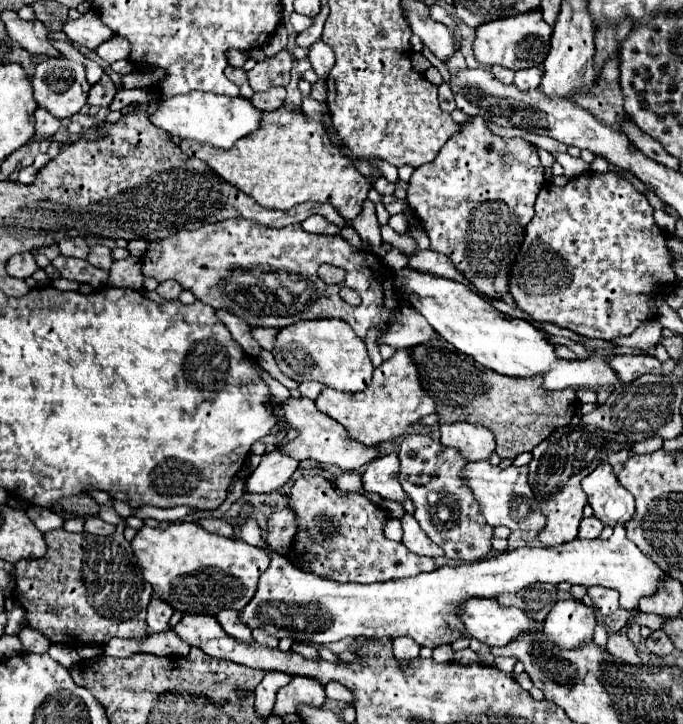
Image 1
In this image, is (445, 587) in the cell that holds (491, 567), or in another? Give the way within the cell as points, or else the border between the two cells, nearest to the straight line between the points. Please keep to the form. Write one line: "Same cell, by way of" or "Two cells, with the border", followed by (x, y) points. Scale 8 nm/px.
Same cell, by way of (468, 572)

